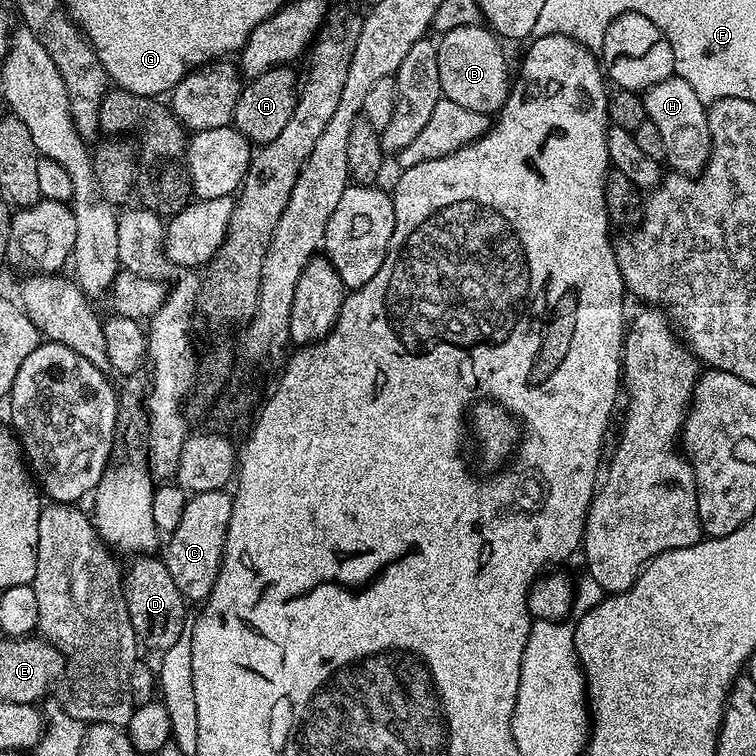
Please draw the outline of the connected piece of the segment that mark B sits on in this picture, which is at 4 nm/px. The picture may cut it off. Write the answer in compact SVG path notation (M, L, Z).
M485 25L460 26L443 33L437 41L438 78L441 95L474 113L487 116L499 113L510 91L510 72L501 41Z

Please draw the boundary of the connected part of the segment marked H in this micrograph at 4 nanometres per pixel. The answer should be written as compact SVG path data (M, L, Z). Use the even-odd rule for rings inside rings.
M675 74L666 77L662 82L650 86L643 93L647 120L658 126L662 133L662 142L666 142L666 161L673 173L681 176L699 176L708 164L708 156L712 153L712 139L708 125L708 109L690 82L686 82Z

